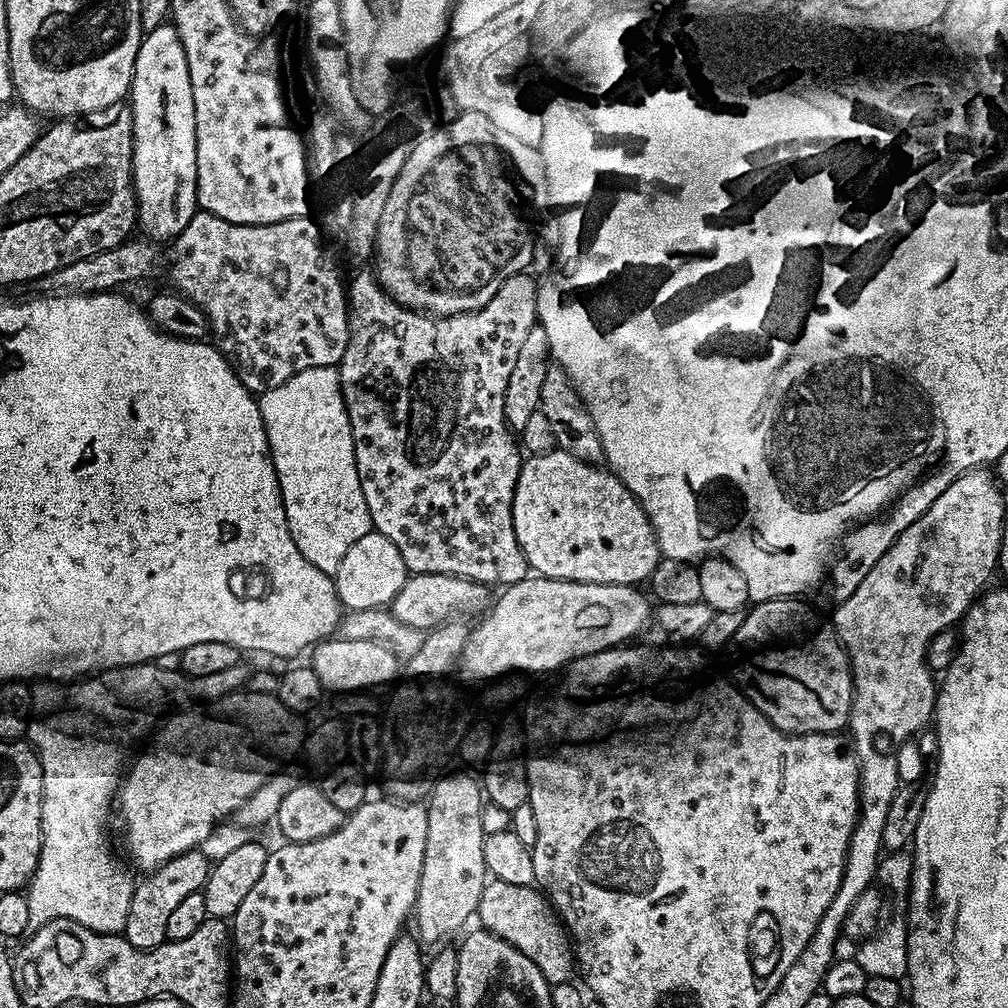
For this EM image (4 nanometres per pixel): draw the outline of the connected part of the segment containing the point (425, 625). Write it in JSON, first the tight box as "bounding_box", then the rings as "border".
{"bounding_box":[390,574,489,630],"border":[[[412,574],[402,586],[400,593],[392,600],[390,611],[398,622],[404,622],[406,626],[431,630],[449,623],[453,618],[476,615],[479,617],[489,607],[488,592],[489,585],[479,584],[476,580],[467,580],[461,576]]]}

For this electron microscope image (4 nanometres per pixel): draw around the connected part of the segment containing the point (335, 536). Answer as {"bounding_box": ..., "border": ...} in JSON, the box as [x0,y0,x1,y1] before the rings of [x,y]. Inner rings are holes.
{"bounding_box":[258,367,373,577],"border":[[[335,367],[311,368],[294,374],[282,386],[274,386],[269,392],[263,393],[258,400],[262,422],[268,439],[268,453],[272,456],[274,470],[278,474],[278,486],[282,494],[282,502],[286,510],[286,522],[290,530],[290,538],[294,538],[294,546],[310,566],[318,566],[318,570],[325,572],[327,576],[335,577],[338,566],[342,566],[342,558],[346,558],[346,550],[358,542],[367,532],[373,531],[370,510],[366,506],[366,498],[362,494],[362,482],[358,482],[358,466],[354,462],[354,438],[350,430],[350,418],[346,414],[346,402],[340,393],[340,374]]]}

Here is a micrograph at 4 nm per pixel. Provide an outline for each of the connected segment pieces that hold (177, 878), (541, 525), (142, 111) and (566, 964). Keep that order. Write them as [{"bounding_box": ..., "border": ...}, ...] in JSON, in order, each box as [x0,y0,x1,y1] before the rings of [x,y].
[{"bounding_box":[122,850,210,948],"border":[[[199,850],[183,852],[174,858],[170,858],[162,866],[155,868],[153,872],[143,877],[144,881],[137,883],[132,889],[130,898],[130,914],[126,914],[126,926],[122,933],[124,939],[130,942],[135,948],[157,948],[159,944],[166,941],[166,921],[169,920],[171,912],[186,899],[189,894],[201,891],[204,883],[208,881],[210,863]]]},{"bounding_box":[512,450,662,586],"border":[[[559,450],[532,454],[521,463],[512,503],[514,534],[529,569],[537,576],[595,584],[640,586],[662,559],[648,515],[626,486],[607,467],[587,464]]]},{"bounding_box":[130,22,198,242],"border":[[[171,22],[159,24],[154,30],[143,33],[140,49],[138,50],[138,58],[134,62],[134,70],[132,71],[132,86],[130,89],[130,111],[132,113],[132,185],[136,191],[136,214],[138,217],[138,228],[145,237],[151,238],[153,241],[171,242],[175,240],[176,235],[182,230],[186,230],[186,226],[190,222],[190,218],[196,211],[198,205],[196,202],[196,179],[198,178],[198,166],[196,165],[196,127],[194,126],[194,94],[190,86],[190,70],[186,66],[186,50],[182,46],[182,42],[178,38],[178,30]]]},{"bounding_box":[478,880,574,984],"border":[[[501,880],[485,883],[478,909],[479,920],[483,931],[493,932],[498,938],[510,942],[510,946],[522,950],[522,954],[542,970],[549,984],[567,984],[573,979],[574,945],[559,912],[539,888],[532,884],[514,886]]]}]

